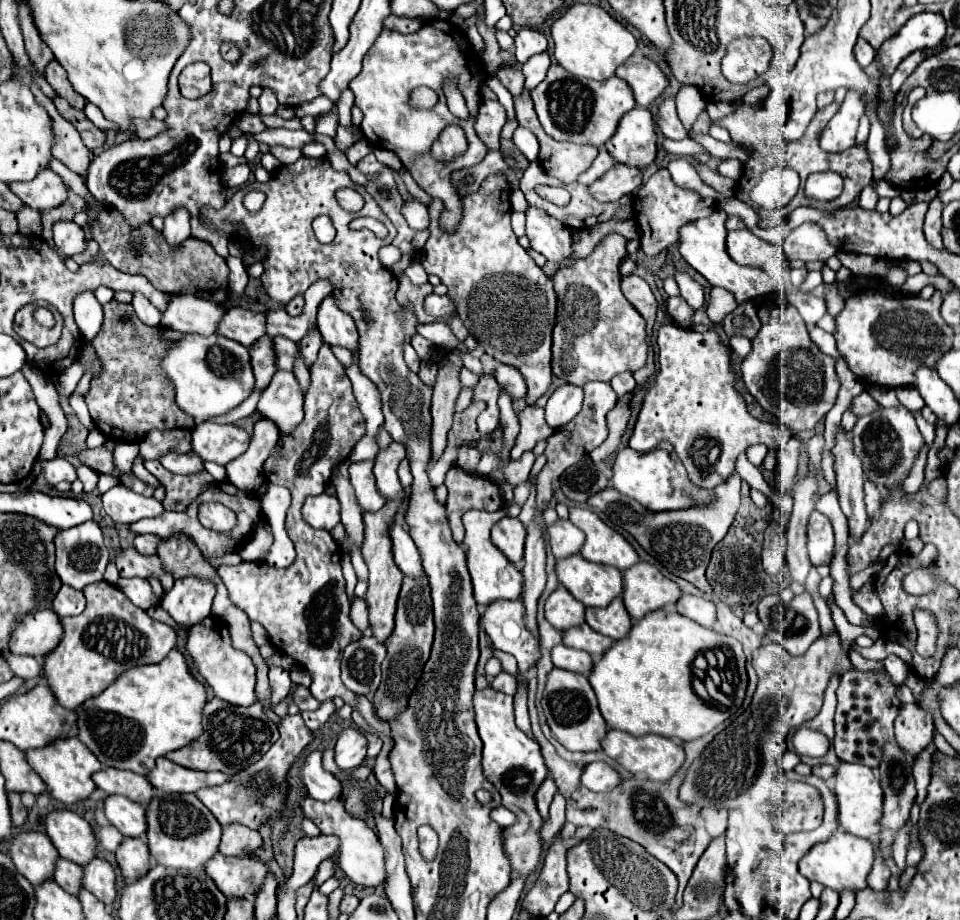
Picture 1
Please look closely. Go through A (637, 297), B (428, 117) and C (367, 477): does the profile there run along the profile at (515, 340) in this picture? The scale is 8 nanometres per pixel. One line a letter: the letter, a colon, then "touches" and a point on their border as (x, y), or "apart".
A: apart
B: touches (439, 216)
C: apart

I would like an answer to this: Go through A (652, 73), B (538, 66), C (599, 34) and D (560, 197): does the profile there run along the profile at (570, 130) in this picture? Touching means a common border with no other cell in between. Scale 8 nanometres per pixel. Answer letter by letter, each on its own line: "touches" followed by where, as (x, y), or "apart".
A: touches (629, 85)
B: touches (541, 80)
C: touches (582, 77)
D: apart

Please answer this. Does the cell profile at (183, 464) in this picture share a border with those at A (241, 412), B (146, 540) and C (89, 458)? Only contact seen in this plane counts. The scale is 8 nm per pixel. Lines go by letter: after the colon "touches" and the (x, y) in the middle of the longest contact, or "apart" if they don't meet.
A: apart
B: apart
C: apart

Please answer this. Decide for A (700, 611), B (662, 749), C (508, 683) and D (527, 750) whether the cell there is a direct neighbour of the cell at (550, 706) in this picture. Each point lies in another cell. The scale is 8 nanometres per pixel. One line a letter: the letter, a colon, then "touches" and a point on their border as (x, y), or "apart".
A: apart
B: touches (604, 738)
C: apart
D: apart

